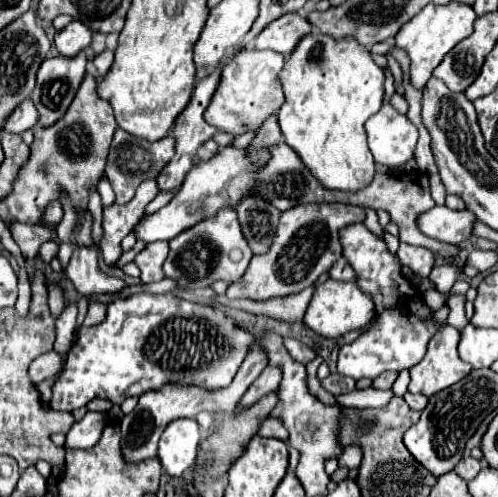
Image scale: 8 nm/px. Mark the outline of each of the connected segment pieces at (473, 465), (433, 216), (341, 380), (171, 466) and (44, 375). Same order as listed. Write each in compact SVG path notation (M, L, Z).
M466 457L466 459L462 459L462 461L456 465L454 471L456 471L462 479L470 481L470 479L474 479L474 477L478 475L480 469L482 469L482 465L480 465L478 459L474 459L474 457Z
M434 207L418 217L418 229L444 243L460 243L462 239L470 237L472 221L476 217L470 211L452 211L448 207Z
M335 373L328 375L328 379L322 381L322 387L332 395L338 395L338 393L350 393L354 389L354 383L356 383L354 379Z
M176 419L160 437L158 457L168 475L180 477L196 461L200 445L200 427L196 419Z
M56 351L46 353L44 357L38 357L32 365L30 365L30 379L34 385L38 385L40 381L52 377L54 373L58 373L58 369L62 367L62 357Z

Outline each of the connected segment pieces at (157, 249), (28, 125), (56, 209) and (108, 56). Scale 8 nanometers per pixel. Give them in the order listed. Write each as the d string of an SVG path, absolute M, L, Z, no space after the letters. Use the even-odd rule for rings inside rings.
M162 241L162 243L146 245L146 249L140 251L134 257L134 263L142 271L142 281L144 283L154 283L154 281L162 281L164 279L162 263L164 263L166 255L168 255L168 245Z
M26 99L26 101L22 101L22 105L18 105L8 115L8 121L4 121L2 131L8 131L8 133L24 133L26 129L32 129L36 125L36 121L38 121L38 111L32 105L32 101Z
M52 201L52 205L48 205L48 209L44 211L44 227L58 225L62 221L62 215L62 205L58 201Z
M102 51L102 53L98 53L98 55L92 59L92 63L96 65L96 69L98 69L98 73L100 73L102 77L108 73L112 61L114 61L114 53L112 53L112 51Z

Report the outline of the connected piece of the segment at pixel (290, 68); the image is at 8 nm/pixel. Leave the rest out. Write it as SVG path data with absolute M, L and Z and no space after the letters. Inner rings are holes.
M310 33L302 37L292 57L286 61L284 71L280 73L284 85L286 101L278 111L278 121L286 143L298 153L304 167L330 191L360 191L372 183L376 173L374 157L366 145L364 121L380 111L384 101L384 71L372 61L366 47L358 41L336 41L322 33Z

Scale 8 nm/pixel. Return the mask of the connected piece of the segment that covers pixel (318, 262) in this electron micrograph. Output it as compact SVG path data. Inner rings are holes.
M320 203L320 205L294 205L286 209L278 223L278 233L272 249L258 257L254 255L242 281L228 287L228 299L270 299L290 293L298 293L326 273L336 259L342 255L338 241L338 229L364 219L362 207L352 207L344 203Z

